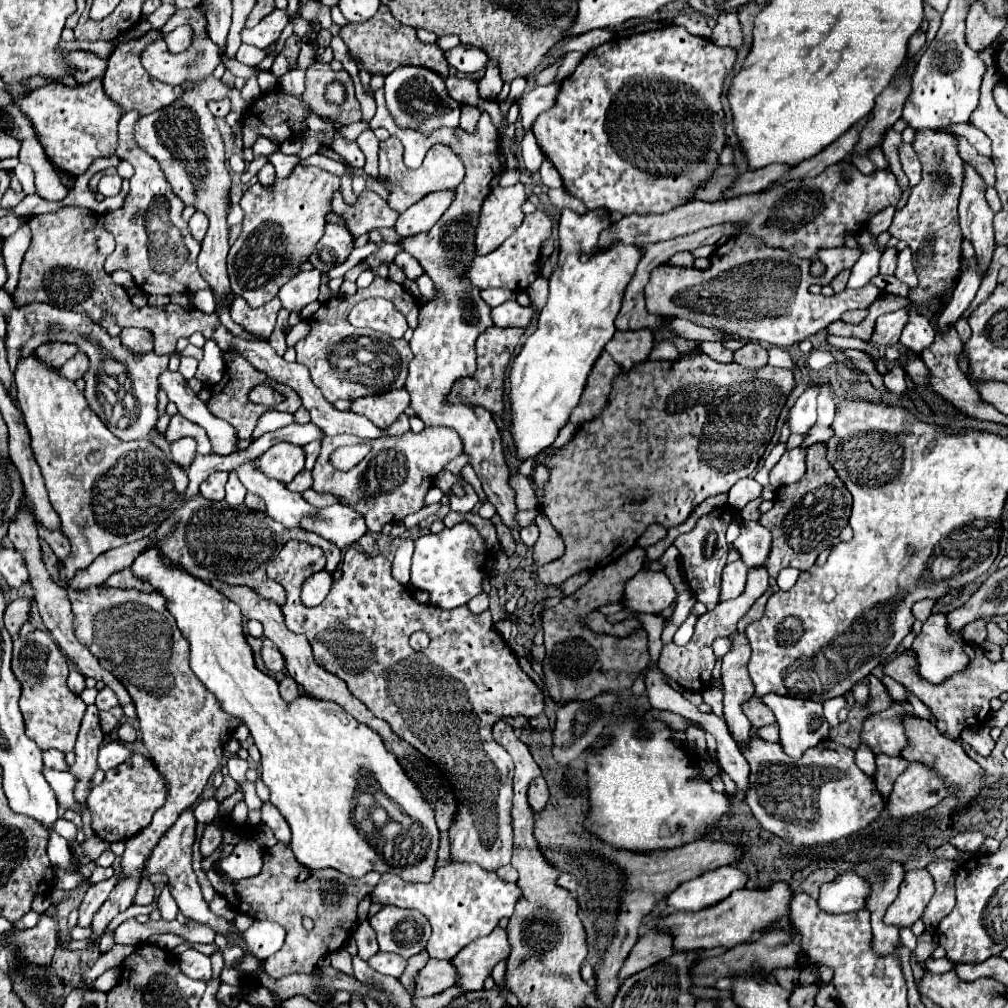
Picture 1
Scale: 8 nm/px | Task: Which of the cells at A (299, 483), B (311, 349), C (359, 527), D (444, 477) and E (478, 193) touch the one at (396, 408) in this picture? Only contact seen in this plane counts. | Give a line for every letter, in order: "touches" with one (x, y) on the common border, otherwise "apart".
A: apart
B: touches (377, 393)
C: apart
D: apart
E: touches (407, 396)

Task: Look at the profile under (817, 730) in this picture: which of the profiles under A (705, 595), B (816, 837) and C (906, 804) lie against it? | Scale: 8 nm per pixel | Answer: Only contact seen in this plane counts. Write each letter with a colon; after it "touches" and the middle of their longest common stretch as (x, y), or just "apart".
A: apart
B: touches (802, 754)
C: apart

